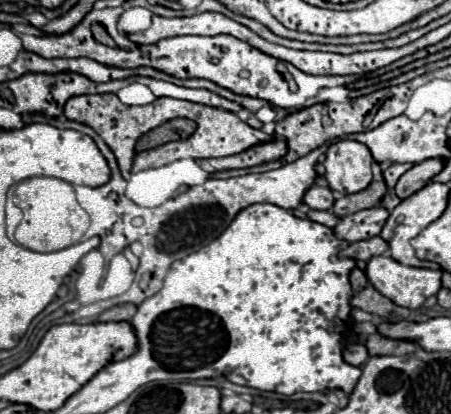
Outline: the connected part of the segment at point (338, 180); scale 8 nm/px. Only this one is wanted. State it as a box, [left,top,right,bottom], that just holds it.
[325,140,371,194]

